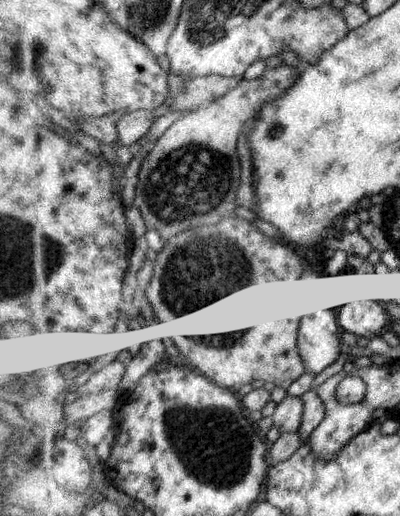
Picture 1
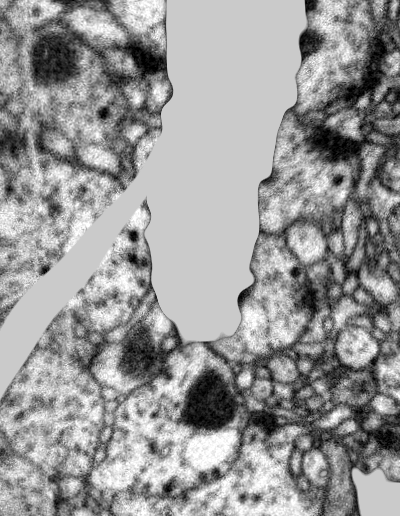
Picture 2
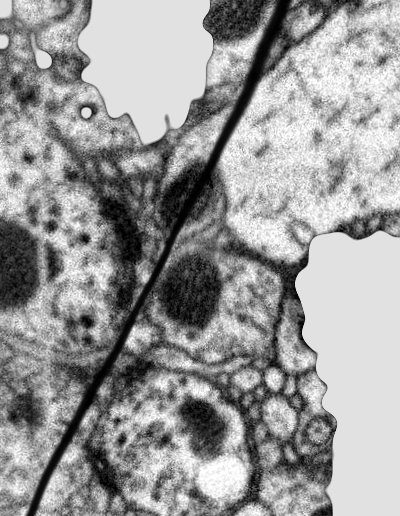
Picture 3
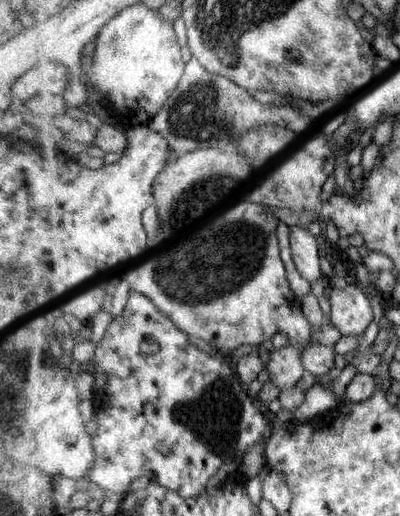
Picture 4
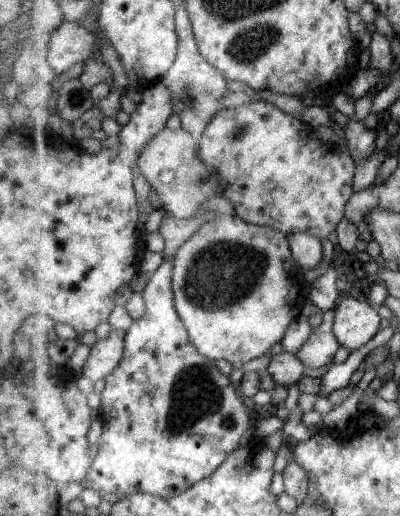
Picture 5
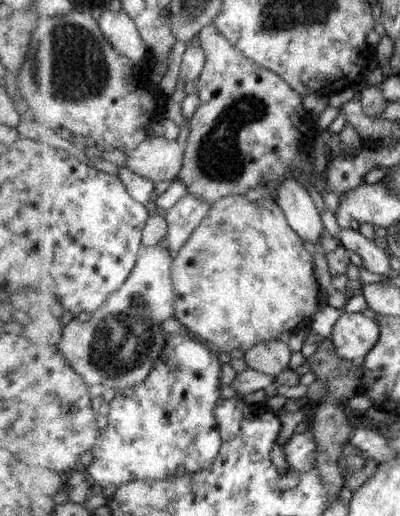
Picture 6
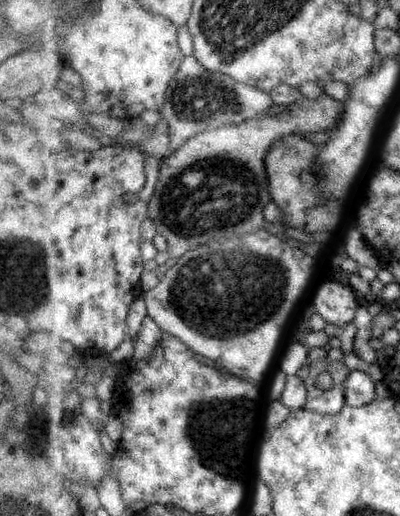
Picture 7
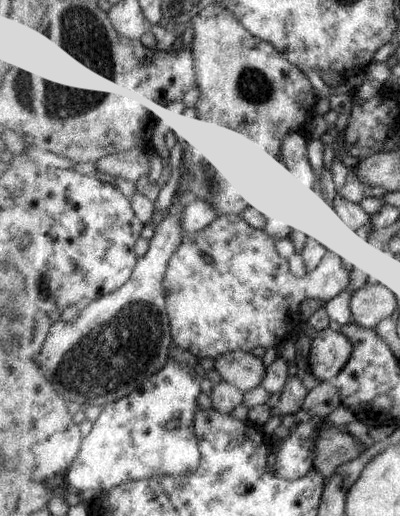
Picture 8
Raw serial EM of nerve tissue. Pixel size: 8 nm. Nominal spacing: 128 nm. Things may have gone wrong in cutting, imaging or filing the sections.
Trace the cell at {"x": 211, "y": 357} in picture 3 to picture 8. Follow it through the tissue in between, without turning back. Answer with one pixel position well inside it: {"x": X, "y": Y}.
{"x": 230, "y": 289}

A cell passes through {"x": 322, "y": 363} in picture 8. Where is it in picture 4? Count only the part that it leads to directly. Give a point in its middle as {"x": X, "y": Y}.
{"x": 351, "y": 311}

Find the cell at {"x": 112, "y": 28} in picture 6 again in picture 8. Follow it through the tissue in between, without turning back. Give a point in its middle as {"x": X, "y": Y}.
{"x": 126, "y": 17}

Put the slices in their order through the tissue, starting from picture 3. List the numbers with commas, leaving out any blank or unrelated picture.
3, 1, 7, 4, 5, 2, 6, 8

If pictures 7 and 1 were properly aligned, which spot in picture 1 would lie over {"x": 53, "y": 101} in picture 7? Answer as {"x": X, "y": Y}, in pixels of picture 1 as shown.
{"x": 34, "y": 82}

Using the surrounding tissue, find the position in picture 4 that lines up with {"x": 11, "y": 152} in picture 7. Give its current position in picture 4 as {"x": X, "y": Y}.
{"x": 15, "y": 165}

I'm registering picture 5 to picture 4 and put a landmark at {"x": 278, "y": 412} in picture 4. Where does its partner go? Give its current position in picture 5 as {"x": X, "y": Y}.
{"x": 287, "y": 420}

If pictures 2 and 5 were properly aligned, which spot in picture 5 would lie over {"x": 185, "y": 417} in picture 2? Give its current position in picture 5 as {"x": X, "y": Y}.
{"x": 172, "y": 410}

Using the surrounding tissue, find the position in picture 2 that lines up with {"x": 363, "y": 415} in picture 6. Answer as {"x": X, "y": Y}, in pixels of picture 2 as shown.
{"x": 370, "y": 421}

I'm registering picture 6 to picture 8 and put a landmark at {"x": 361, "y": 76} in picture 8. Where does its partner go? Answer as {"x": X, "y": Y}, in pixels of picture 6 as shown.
{"x": 348, "y": 88}

